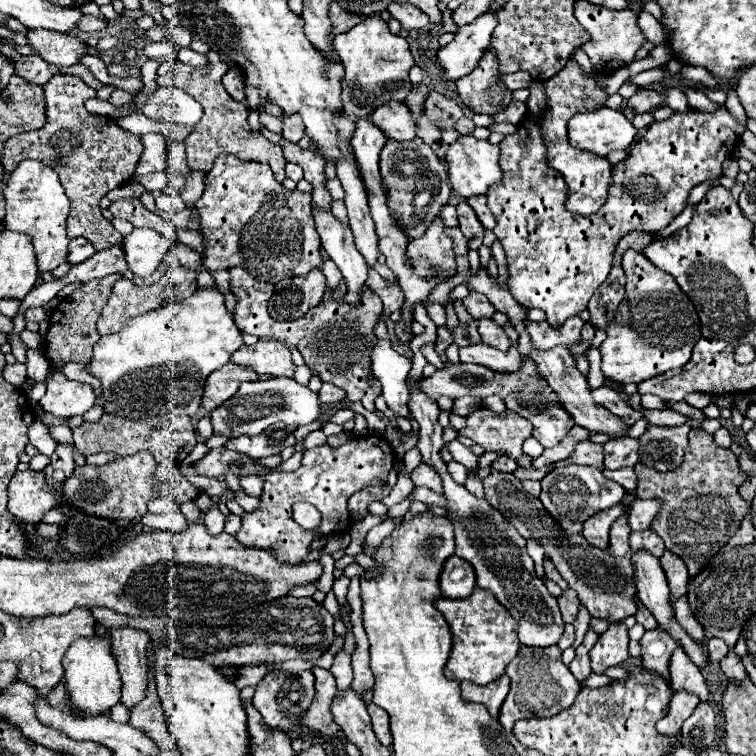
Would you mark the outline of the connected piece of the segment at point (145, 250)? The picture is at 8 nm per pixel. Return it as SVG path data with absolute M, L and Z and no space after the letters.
M134 228L122 242L124 258L134 276L150 276L170 246L168 238L148 228Z

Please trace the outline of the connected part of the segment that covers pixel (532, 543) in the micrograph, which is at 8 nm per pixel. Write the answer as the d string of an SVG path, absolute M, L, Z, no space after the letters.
M534 538L527 540L526 550L530 557L535 563L535 570L538 576L544 574L543 561L544 561L544 550L541 544Z

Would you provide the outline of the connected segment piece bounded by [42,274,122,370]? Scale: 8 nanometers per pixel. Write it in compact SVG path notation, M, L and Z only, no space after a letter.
M111 274L100 280L90 280L90 282L82 284L80 288L76 288L70 296L60 300L60 304L50 312L50 328L46 332L42 350L44 350L44 356L48 358L52 370L62 370L62 366L68 362L80 362L86 366L90 364L92 348L94 348L96 340L100 340L100 334L96 330L96 318L98 318L100 310L104 308L104 304L108 302L110 290L118 278L122 278L122 275Z

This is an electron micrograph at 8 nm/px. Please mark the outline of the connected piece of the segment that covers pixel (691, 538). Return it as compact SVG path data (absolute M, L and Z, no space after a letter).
M692 428L688 440L690 446L684 454L684 462L676 469L659 472L644 464L636 464L634 472L638 476L636 496L660 500L660 510L652 520L650 530L664 540L666 550L686 564L692 578L736 534L736 528L748 514L750 504L738 494L738 488L748 480L748 474L740 472L734 452L716 446L714 438L700 428Z

